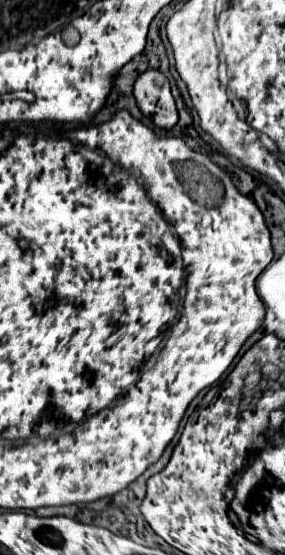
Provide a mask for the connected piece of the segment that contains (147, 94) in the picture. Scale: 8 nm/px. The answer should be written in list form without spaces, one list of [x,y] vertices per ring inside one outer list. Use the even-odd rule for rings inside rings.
[[[147,69],[135,83],[135,99],[139,109],[151,117],[151,121],[161,129],[171,129],[179,115],[175,109],[175,101],[171,95],[169,79],[157,71]]]

